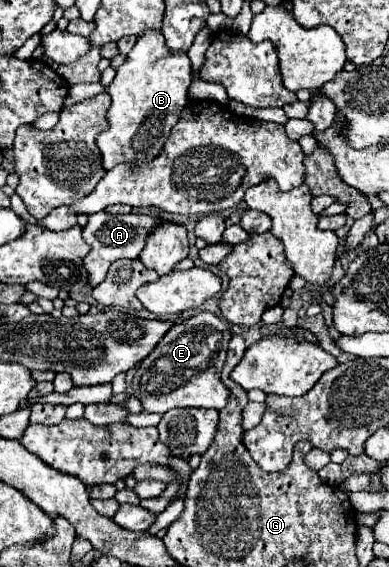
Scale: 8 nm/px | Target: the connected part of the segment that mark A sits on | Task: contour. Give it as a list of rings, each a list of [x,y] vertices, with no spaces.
[[[93,213],[89,215],[89,223],[83,229],[83,239],[91,245],[89,255],[85,257],[85,269],[89,271],[89,285],[95,287],[101,283],[107,275],[107,269],[113,261],[127,257],[127,259],[137,259],[139,253],[145,247],[145,239],[149,233],[153,233],[163,221],[159,217],[151,215],[139,215],[139,213],[129,213],[129,215],[109,215],[109,213]]]

